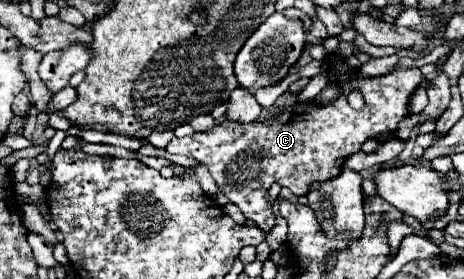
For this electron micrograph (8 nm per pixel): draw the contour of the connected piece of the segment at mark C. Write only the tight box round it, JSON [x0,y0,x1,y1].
[167,57,422,231]

